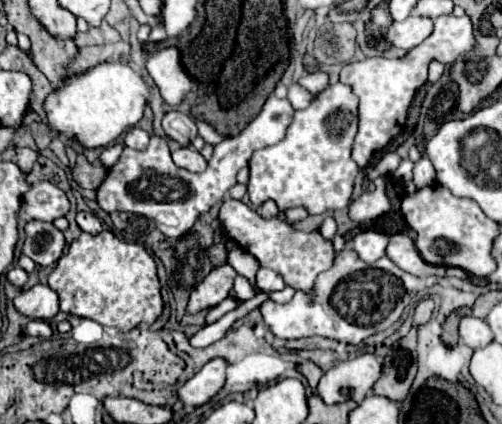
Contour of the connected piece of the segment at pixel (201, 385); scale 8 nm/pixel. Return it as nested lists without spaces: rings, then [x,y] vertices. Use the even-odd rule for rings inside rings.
[[[220,357],[208,361],[190,381],[178,389],[180,401],[188,407],[200,407],[208,403],[226,383],[226,367],[228,363]]]

